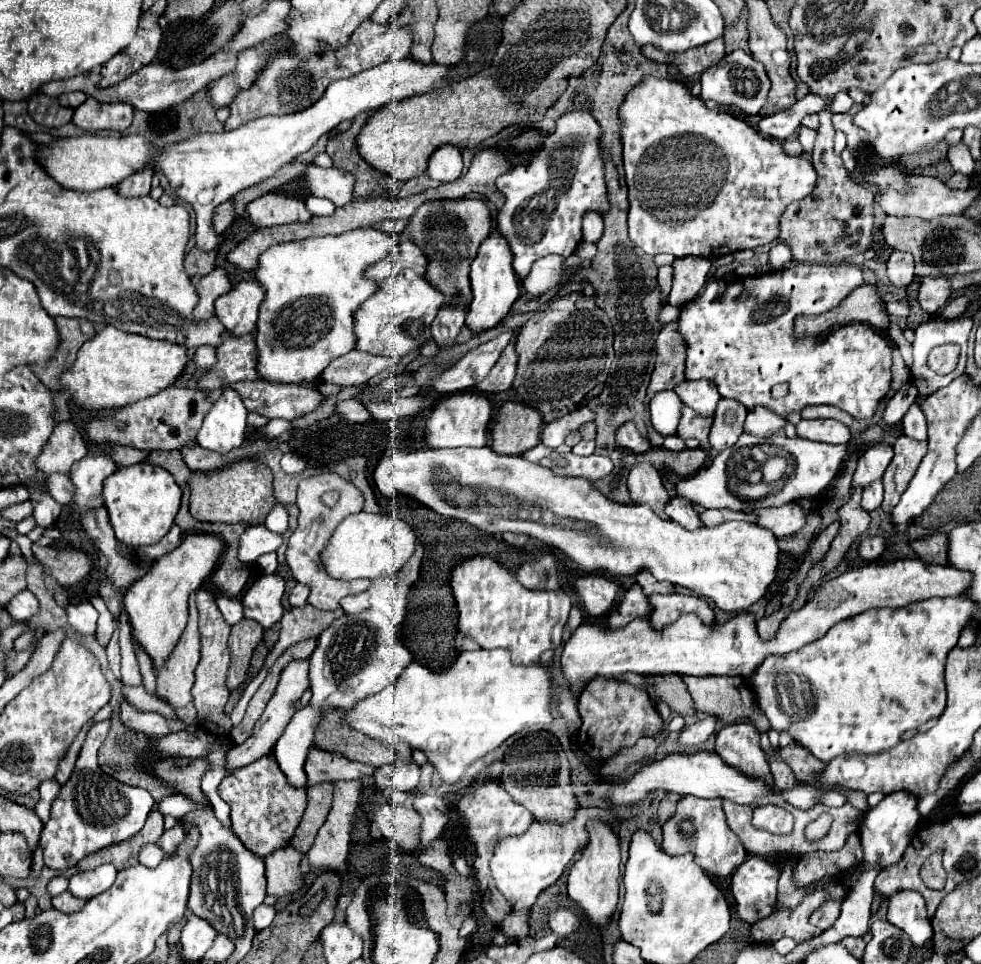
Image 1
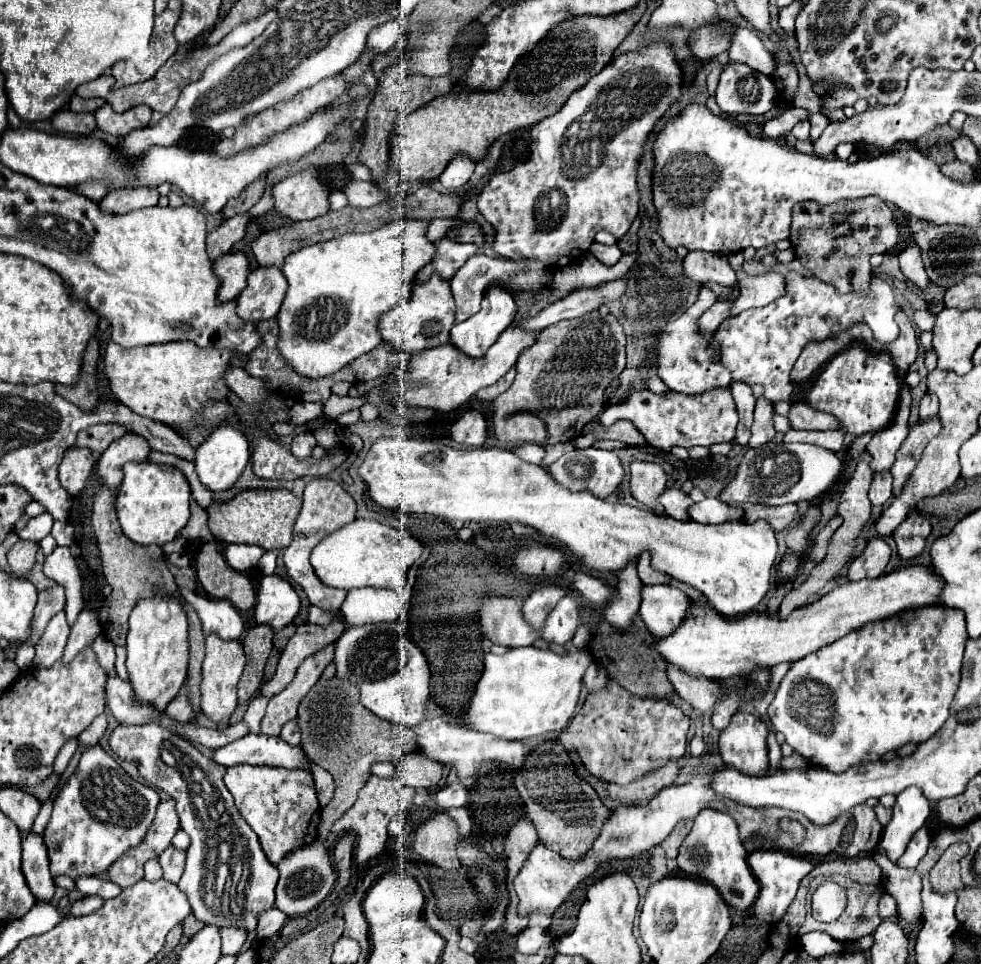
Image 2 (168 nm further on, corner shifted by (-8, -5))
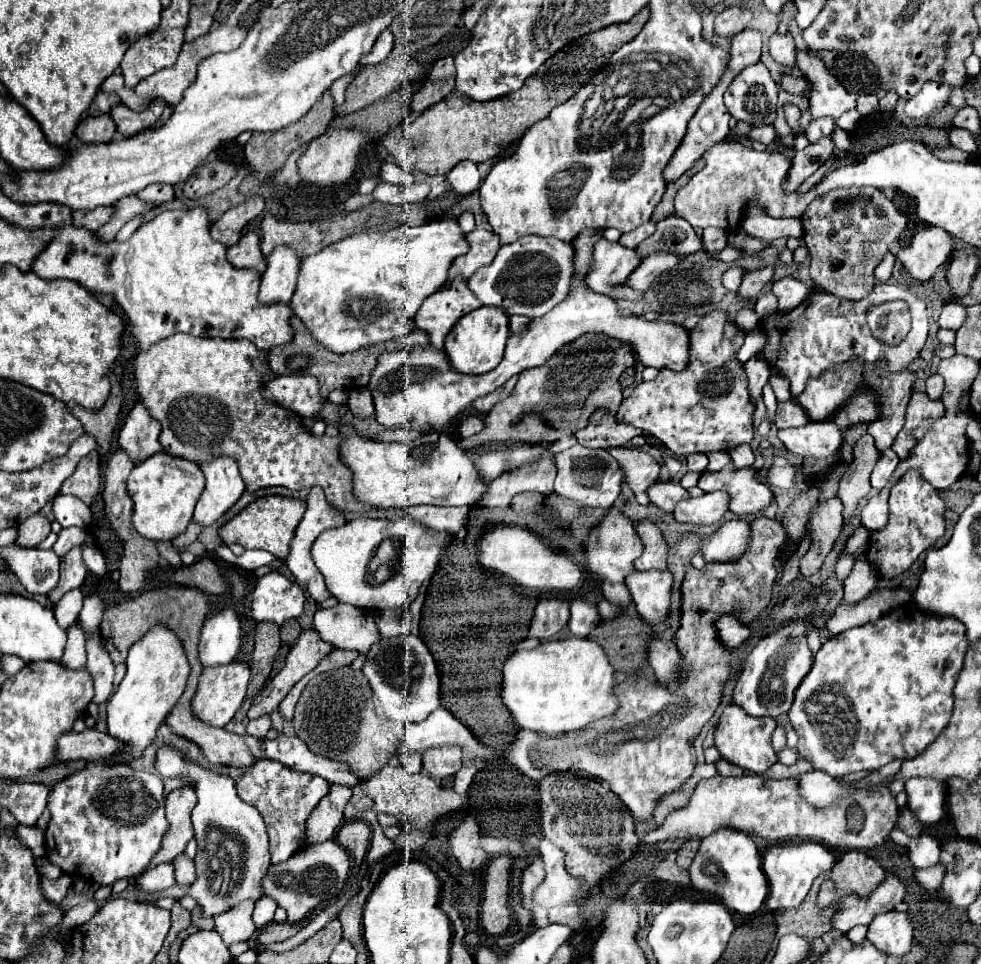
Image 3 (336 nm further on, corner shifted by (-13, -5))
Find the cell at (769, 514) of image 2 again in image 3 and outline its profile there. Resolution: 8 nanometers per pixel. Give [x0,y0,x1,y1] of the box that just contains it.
[699,464,773,516]

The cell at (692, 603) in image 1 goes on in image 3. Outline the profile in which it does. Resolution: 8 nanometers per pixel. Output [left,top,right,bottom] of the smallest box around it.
[625,570,673,624]

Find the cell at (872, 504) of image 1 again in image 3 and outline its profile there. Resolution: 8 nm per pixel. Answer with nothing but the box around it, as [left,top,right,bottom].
[871,450,899,490]

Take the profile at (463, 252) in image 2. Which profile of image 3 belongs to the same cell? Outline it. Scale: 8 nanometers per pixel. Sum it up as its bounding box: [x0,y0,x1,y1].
[451,228,501,280]

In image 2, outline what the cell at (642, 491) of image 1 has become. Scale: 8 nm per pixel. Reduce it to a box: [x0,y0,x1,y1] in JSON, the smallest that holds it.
[630,462,666,514]

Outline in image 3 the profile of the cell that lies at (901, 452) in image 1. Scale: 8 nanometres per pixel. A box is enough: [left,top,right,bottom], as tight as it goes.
[891,388,945,460]

